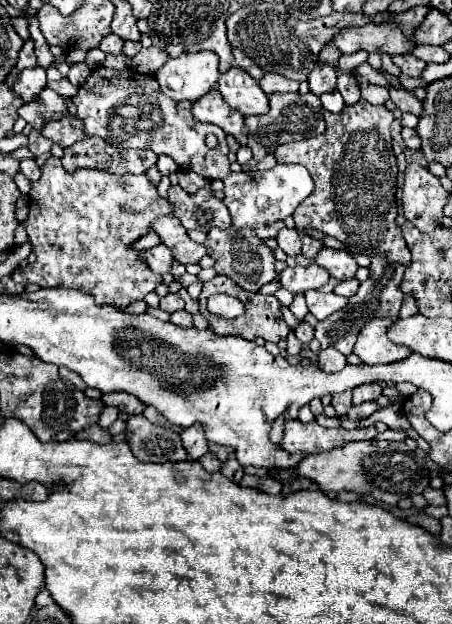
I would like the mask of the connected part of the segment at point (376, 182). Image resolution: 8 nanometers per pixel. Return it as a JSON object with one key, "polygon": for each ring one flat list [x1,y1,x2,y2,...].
{"polygon":[[361,98,353,106,345,104,345,108,339,114,323,110,323,116,327,122,327,130,321,136,317,136,315,140,299,140,299,142,283,144,277,146,273,152,277,162,303,164,309,170,311,178,315,180,315,190,307,196,307,200,301,202,301,206,293,214,295,228,299,232,319,230,347,244,351,252,359,252,365,256,383,256,389,262,401,262,407,266,411,262,411,252,403,242,401,228,395,224,397,164,395,164,395,154,391,150,391,132,389,132,389,126,393,122,393,112,387,110,385,106,371,106]]}

